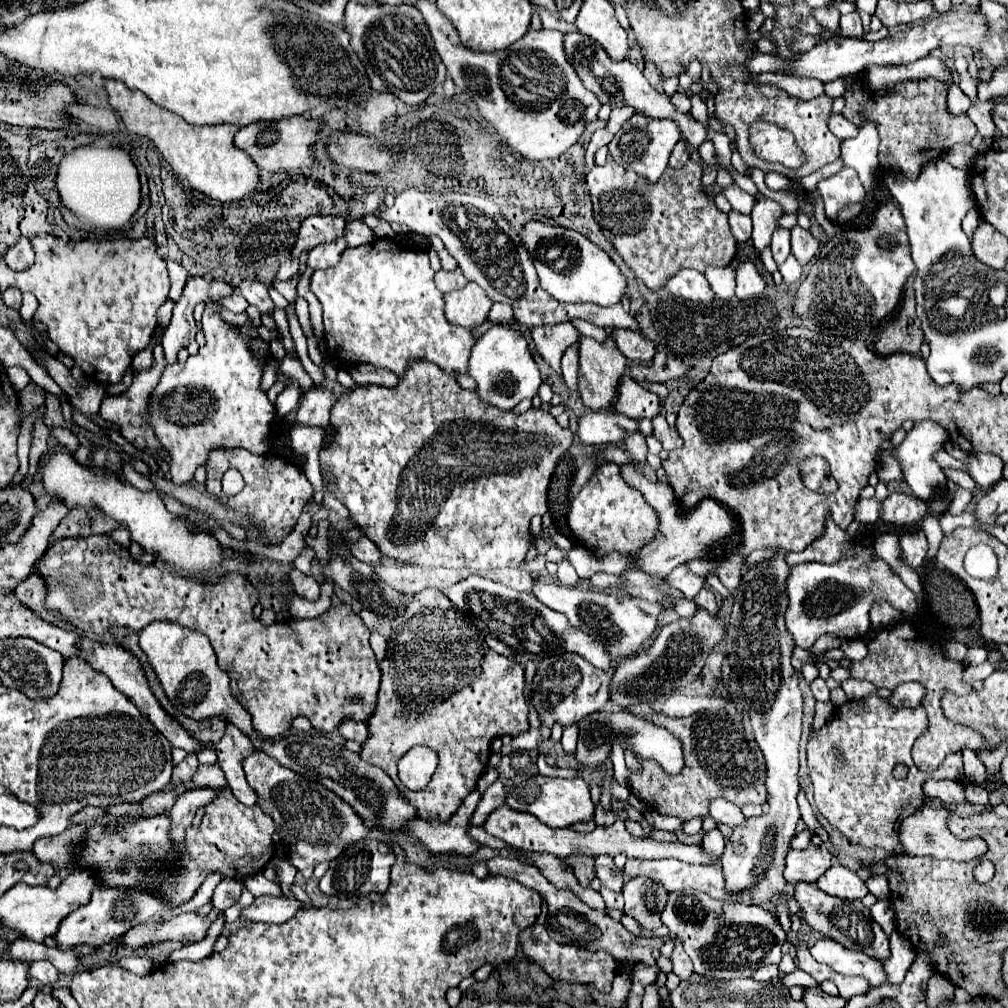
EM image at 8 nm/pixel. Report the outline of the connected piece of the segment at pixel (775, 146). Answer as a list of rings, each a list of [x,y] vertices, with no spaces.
[[[752,124],[750,142],[756,154],[768,162],[780,162],[788,168],[804,164],[804,154],[794,142],[794,136],[776,124]]]

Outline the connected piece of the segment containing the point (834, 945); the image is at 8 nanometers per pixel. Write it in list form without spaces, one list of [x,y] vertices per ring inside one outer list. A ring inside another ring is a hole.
[[[830,938],[818,940],[810,948],[810,952],[818,962],[832,966],[840,974],[866,978],[870,986],[880,986],[888,978],[882,960],[872,960],[864,952],[852,952],[852,950],[844,948],[840,942],[834,942]]]

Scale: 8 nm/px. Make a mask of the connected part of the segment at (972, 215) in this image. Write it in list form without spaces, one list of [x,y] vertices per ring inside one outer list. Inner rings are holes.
[[[972,208],[968,214],[966,214],[966,218],[964,218],[964,224],[962,224],[962,228],[964,228],[964,232],[966,232],[966,236],[970,238],[972,234],[974,234],[974,230],[976,230],[976,226],[978,226],[978,208]]]

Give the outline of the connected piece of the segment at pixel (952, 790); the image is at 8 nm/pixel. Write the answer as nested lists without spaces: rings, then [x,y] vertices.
[[[926,780],[924,794],[944,802],[964,802],[964,790],[956,780]]]

